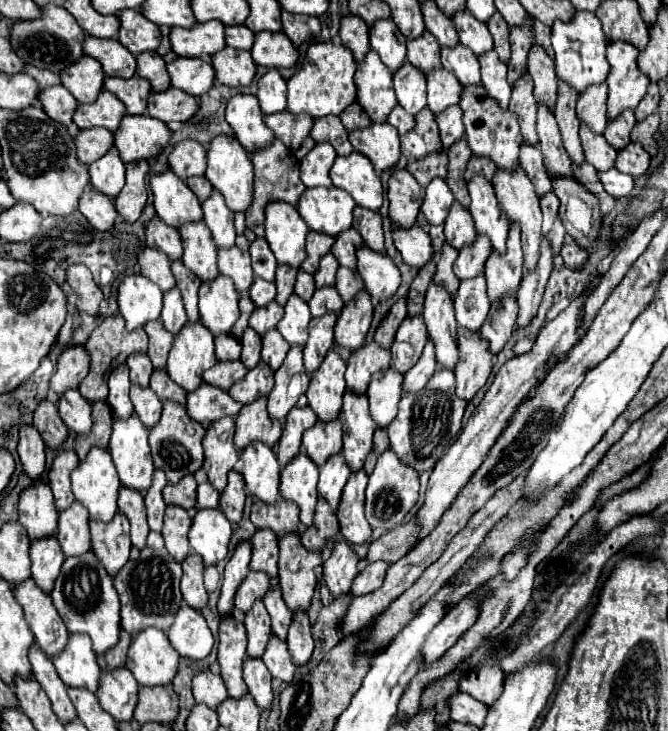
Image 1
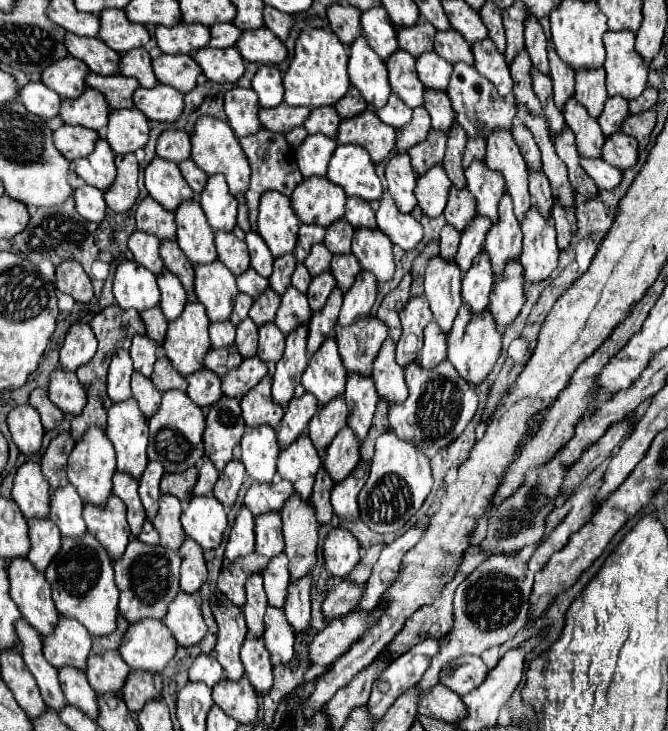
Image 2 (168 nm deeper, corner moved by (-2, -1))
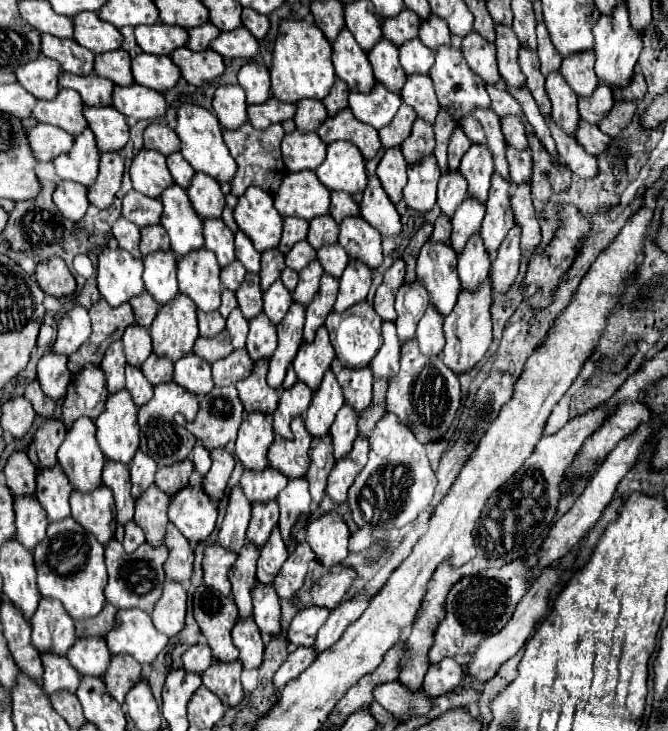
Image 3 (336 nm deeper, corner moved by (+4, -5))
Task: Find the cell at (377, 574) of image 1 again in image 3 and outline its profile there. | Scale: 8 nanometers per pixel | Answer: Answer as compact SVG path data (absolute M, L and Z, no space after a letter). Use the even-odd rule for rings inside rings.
M308 606L302 612L298 612L288 628L286 638L290 640L290 644L294 648L298 646L312 646L314 644L314 636L318 632L318 628L326 622L326 616L330 614L328 608L314 608Z

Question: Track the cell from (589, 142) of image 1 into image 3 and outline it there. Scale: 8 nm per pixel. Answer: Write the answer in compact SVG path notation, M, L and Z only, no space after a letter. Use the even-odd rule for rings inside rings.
M558 72L546 78L546 92L552 102L552 120L562 128L568 136L576 136L580 116L578 116L578 96L574 90L562 80Z

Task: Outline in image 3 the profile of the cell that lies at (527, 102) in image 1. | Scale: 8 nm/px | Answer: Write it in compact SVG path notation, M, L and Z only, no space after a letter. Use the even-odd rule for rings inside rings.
M496 26L496 50L498 50L498 68L500 76L504 78L506 88L524 88L526 78L518 66L518 36L514 36L512 28Z

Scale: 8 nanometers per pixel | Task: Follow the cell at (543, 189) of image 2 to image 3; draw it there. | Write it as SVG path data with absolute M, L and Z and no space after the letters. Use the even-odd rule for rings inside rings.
M512 146L506 148L506 158L510 164L510 178L514 184L530 182L532 180L532 152L520 152Z

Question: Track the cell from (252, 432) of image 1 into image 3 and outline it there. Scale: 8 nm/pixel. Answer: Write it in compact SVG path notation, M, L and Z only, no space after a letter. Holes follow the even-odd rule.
M258 360L254 364L252 374L238 382L238 392L240 400L244 404L246 412L264 412L264 414L274 414L278 408L278 392L272 390L266 384L266 374L268 374L268 360Z

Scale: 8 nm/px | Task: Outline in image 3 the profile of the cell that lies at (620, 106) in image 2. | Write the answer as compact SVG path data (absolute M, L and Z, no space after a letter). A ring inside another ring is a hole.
M598 84L596 92L590 98L580 98L578 100L578 110L582 120L590 124L598 124L614 106L614 96L612 90L606 88L604 84Z

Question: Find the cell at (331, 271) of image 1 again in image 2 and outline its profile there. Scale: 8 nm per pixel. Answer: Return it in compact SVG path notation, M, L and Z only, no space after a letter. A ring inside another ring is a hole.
M314 244L310 248L310 254L304 260L304 266L312 276L316 276L324 270L330 270L330 260L332 260L332 254L328 252L328 248L324 248L324 244Z

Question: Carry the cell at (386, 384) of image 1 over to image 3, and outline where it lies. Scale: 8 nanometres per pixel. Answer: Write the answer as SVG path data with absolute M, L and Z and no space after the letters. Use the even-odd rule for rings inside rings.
M392 322L382 324L382 338L384 344L374 356L374 360L370 362L370 368L376 380L384 378L390 382L398 374L398 366L400 366L400 342L396 336L396 326Z

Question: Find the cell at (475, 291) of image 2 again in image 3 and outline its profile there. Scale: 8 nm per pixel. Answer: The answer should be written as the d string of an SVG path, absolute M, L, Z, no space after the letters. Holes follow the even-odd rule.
M474 234L464 252L458 256L458 276L464 290L478 290L478 286L488 278L490 272L490 258L482 244L482 238Z

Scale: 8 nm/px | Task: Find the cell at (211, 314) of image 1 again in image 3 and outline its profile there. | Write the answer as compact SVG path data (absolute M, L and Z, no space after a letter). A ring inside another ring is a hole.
M202 248L190 252L178 262L178 284L202 312L216 312L220 308L222 282L220 266L214 252Z

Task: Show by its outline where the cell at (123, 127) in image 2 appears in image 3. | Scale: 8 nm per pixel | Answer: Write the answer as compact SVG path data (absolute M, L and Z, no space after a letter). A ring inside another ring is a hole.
M114 106L86 108L84 116L88 120L88 128L96 136L100 152L120 152L130 140L130 126Z

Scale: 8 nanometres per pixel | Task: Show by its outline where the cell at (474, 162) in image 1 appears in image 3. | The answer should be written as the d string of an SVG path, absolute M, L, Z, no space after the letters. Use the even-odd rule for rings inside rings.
M456 128L452 138L450 138L450 146L448 146L448 164L450 164L450 170L458 170L460 166L460 160L462 156L466 154L466 150L472 146L472 142L464 136L462 128Z

